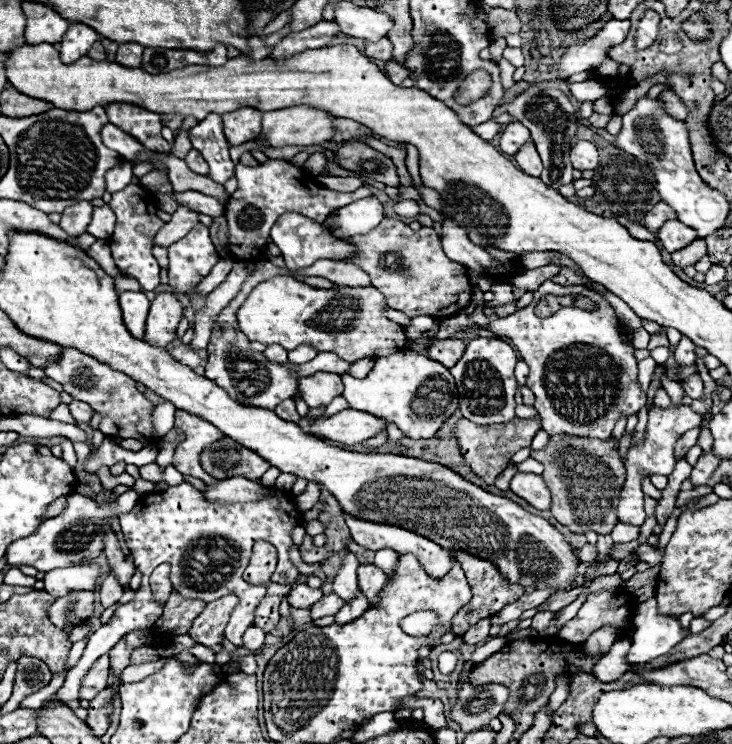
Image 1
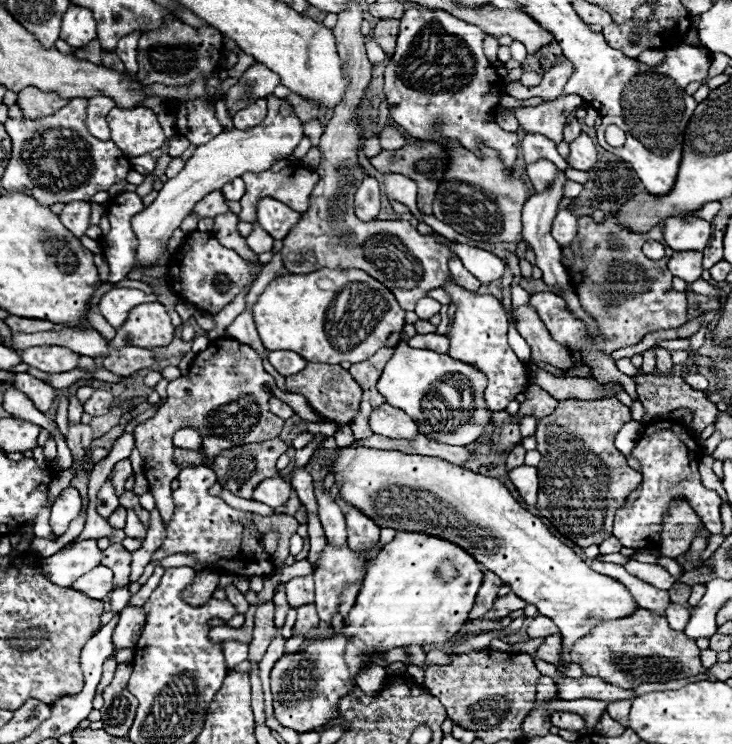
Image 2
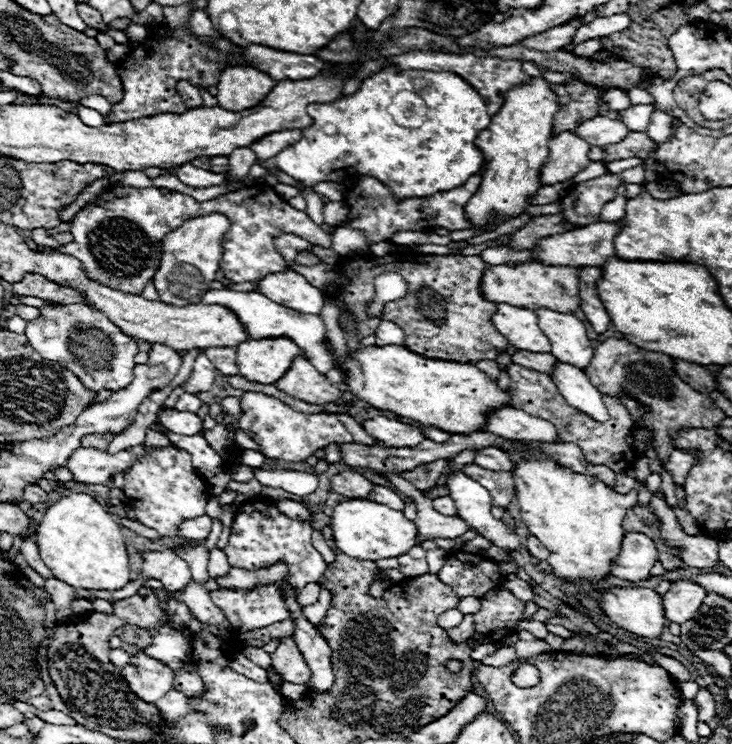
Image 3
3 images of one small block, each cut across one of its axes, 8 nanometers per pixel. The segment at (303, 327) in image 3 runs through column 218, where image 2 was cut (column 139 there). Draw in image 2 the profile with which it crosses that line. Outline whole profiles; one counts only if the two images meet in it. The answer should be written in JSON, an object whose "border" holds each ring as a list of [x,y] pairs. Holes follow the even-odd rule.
{"border":[[[112,288],[100,298],[98,310],[114,328],[118,328],[124,324],[124,320],[128,318],[134,306],[155,301],[158,301],[156,295],[144,294],[142,290],[136,290],[136,288]]]}

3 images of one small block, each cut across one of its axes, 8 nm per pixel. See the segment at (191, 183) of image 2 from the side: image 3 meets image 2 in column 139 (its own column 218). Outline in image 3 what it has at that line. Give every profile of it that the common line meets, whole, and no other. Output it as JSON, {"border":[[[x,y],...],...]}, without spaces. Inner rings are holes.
{"border":[[[208,214],[208,216],[200,216],[200,218],[194,218],[194,220],[188,220],[188,222],[184,222],[184,226],[180,226],[178,230],[174,230],[174,232],[164,236],[160,270],[156,270],[156,274],[152,278],[156,290],[160,292],[160,300],[162,302],[174,304],[174,306],[188,306],[188,304],[198,304],[200,302],[200,296],[204,292],[192,292],[192,294],[186,292],[186,296],[176,296],[176,292],[172,292],[172,290],[176,290],[176,286],[172,286],[172,282],[176,284],[176,268],[180,272],[182,268],[186,268],[184,264],[194,266],[194,268],[200,266],[200,270],[198,270],[200,276],[192,276],[192,278],[196,278],[196,284],[212,282],[216,278],[218,262],[220,262],[220,254],[222,254],[220,238],[226,234],[228,226],[230,224],[226,222],[226,218],[222,214]]]}

